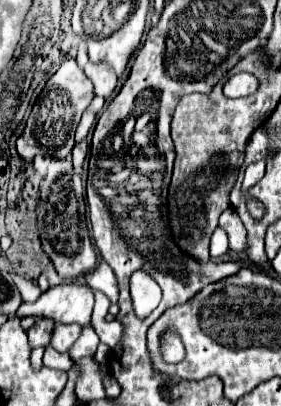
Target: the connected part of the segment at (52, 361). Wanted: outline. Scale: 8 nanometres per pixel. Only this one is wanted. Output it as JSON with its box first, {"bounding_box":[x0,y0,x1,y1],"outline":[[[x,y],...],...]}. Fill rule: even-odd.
{"bounding_box":[44,347,70,371],"outline":[[[46,347],[46,353],[44,353],[44,365],[46,367],[52,367],[52,369],[62,369],[62,371],[68,371],[70,369],[70,357],[66,353],[58,353],[54,347]]]}

